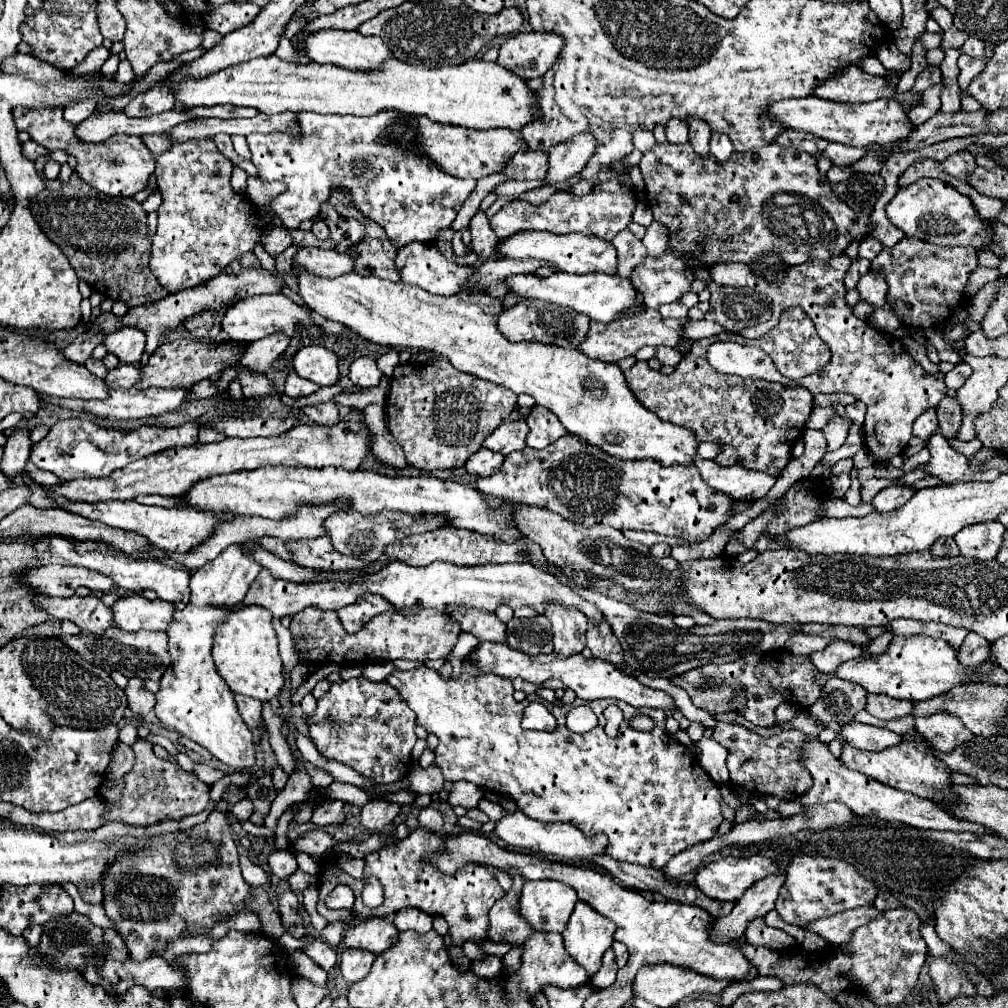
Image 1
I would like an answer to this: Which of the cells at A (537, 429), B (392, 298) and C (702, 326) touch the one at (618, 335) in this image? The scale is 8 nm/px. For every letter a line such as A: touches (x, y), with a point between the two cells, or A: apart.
A: apart
B: touches (595, 359)
C: touches (683, 330)

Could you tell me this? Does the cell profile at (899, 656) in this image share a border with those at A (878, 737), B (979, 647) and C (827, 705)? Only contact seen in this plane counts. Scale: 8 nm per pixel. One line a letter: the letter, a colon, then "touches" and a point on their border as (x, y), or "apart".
A: apart
B: touches (965, 666)
C: touches (851, 682)

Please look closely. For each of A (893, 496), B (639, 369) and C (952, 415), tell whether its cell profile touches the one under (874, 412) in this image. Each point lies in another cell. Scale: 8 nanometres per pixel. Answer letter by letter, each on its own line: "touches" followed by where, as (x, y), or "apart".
A: apart
B: touches (748, 378)
C: touches (939, 401)

